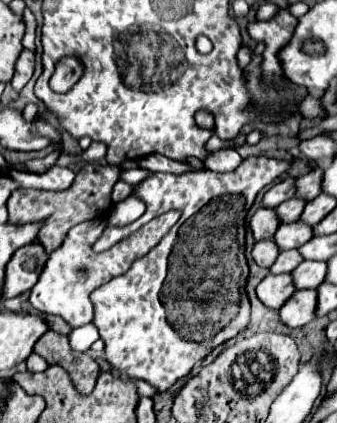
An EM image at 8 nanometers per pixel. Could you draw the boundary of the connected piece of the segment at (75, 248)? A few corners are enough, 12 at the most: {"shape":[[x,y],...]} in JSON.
{"shape":[[165,212],[93,252],[107,218],[87,220],[47,260],[29,302],[73,328],[95,288],[125,274],[181,216]]}

